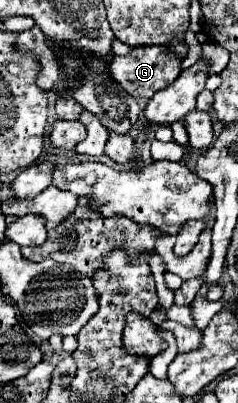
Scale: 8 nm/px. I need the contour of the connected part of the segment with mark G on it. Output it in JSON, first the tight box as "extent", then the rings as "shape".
{"extent":[110,47,182,99],"shape":[[[136,47],[130,55],[112,57],[110,73],[114,81],[132,97],[150,99],[158,89],[170,85],[182,71],[180,61],[166,57],[164,47]]]}

